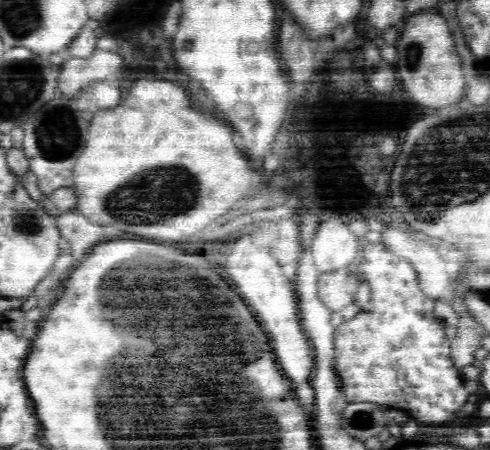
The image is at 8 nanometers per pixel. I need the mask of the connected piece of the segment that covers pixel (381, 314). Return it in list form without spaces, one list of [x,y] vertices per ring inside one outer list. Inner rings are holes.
[[[384,243],[363,244],[359,264],[358,272],[370,286],[370,302],[354,320],[342,324],[334,332],[336,372],[342,380],[340,383],[342,391],[346,393],[346,399],[350,403],[374,402],[386,408],[400,409],[420,425],[440,425],[448,420],[454,420],[458,417],[456,412],[473,398],[464,389],[465,379],[462,373],[450,360],[451,339],[446,337],[445,324],[440,324],[436,320],[435,299],[422,292],[414,267],[388,250]]]

